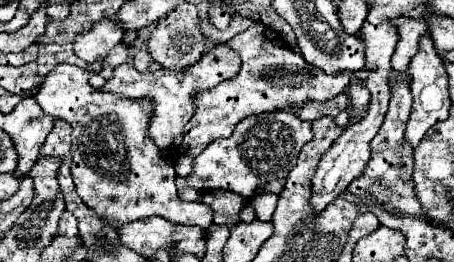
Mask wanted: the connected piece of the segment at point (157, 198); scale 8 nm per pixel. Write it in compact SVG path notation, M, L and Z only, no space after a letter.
M58 65L42 83L36 101L44 113L52 117L62 117L72 125L72 179L76 185L76 193L82 201L100 217L114 221L114 227L122 223L138 221L144 217L164 217L176 225L198 225L210 227L212 225L212 209L200 201L186 203L176 193L176 171L170 161L162 155L156 143L148 135L148 125L152 119L152 99L126 99L120 95L110 95L104 91L94 89L88 83L90 73L76 65Z

